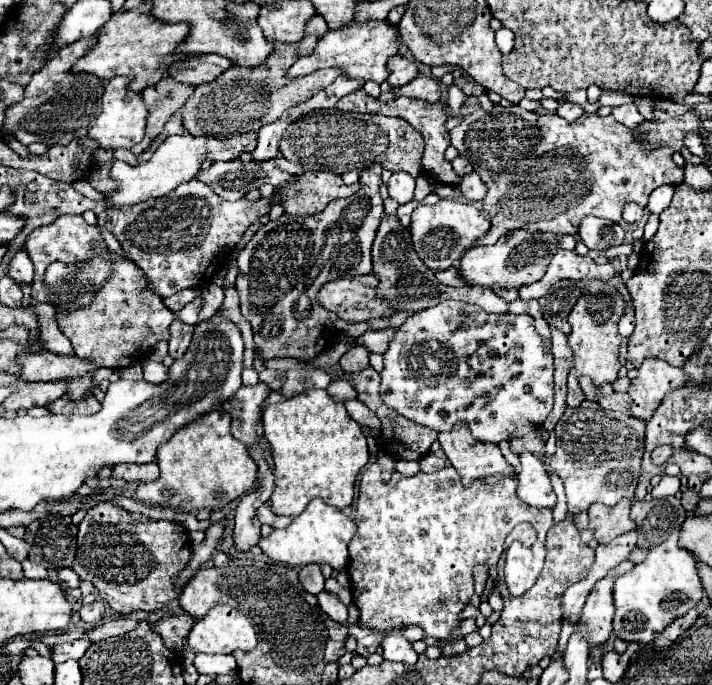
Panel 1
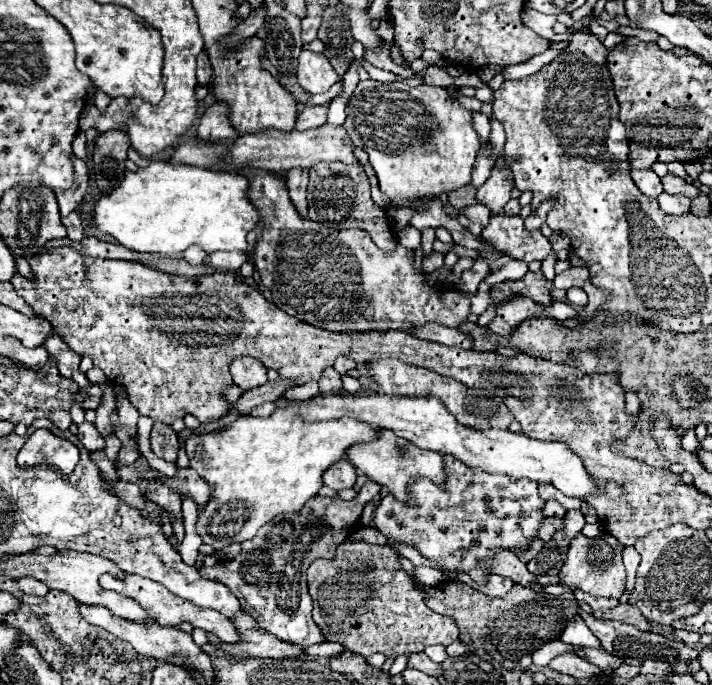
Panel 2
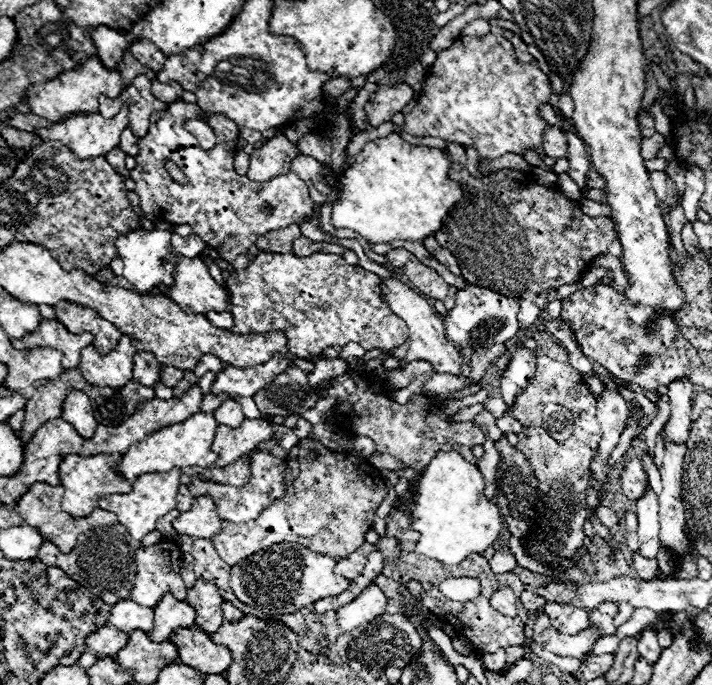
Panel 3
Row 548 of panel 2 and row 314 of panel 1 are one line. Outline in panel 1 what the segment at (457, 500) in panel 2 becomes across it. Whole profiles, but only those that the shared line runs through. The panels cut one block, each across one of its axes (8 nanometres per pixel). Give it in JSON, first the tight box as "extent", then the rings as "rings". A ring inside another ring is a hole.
{"extent":[380,300,554,444],"rings":[[[444,300],[432,308],[416,312],[400,328],[384,354],[380,396],[386,406],[398,414],[444,432],[456,422],[466,420],[472,436],[480,442],[498,444],[538,430],[554,404],[554,364],[552,354],[544,348],[528,314],[488,314],[480,306]]]}

